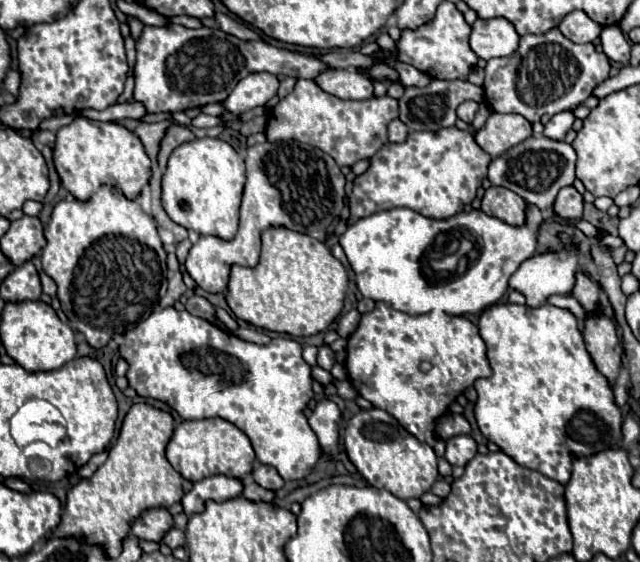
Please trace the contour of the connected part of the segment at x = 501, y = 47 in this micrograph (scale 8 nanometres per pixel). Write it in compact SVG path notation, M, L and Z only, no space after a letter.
M495 17L495 19L477 19L473 23L471 49L481 59L507 57L515 53L517 47L519 47L519 35L511 21Z

